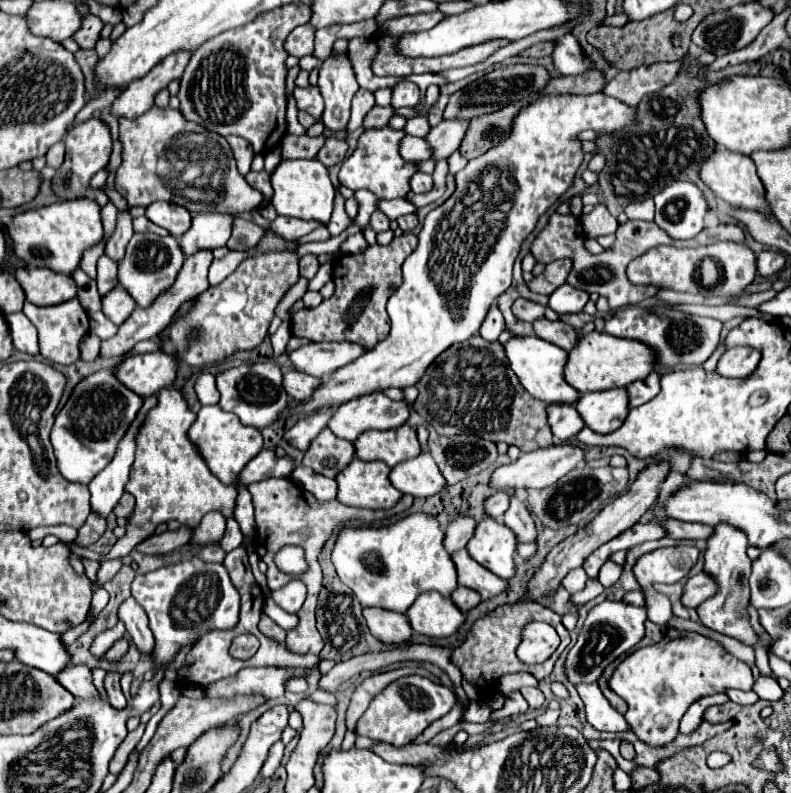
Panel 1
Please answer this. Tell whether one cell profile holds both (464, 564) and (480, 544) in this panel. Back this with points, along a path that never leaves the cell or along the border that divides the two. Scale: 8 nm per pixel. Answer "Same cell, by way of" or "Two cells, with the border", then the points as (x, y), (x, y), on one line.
Two cells, with the border (466, 549), (473, 560), (476, 560), (481, 566), (490, 570), (499, 578), (507, 581)

